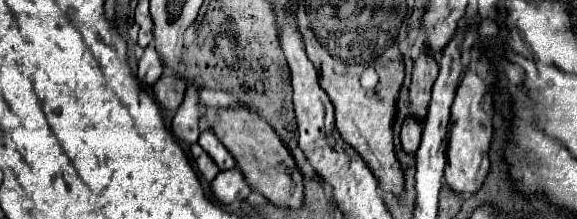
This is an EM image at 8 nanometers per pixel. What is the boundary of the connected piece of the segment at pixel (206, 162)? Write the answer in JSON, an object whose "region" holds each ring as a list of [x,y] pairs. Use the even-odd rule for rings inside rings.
{"region":[[[192,144],[192,146],[190,146],[190,152],[192,152],[192,158],[194,158],[194,162],[196,162],[200,174],[210,182],[210,180],[220,172],[220,170],[214,166],[214,160],[212,160],[198,144]]]}

